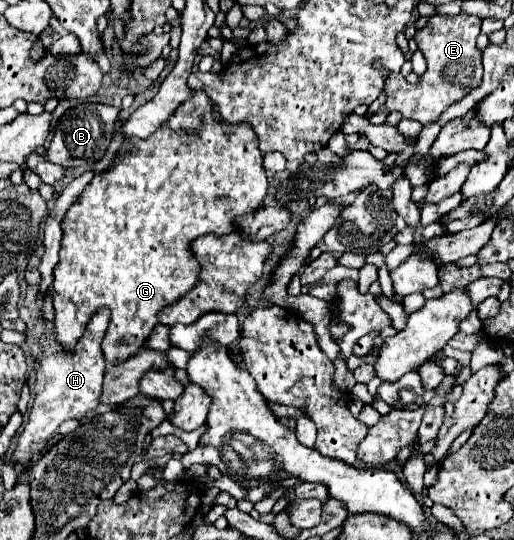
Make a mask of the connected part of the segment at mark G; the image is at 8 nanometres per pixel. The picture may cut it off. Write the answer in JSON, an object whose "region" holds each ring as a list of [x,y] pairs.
{"region":[[[202,90],[194,92],[194,96],[190,100],[186,100],[186,104],[182,104],[178,108],[178,112],[174,112],[174,116],[166,124],[162,124],[162,128],[158,132],[154,132],[146,140],[132,138],[130,142],[132,142],[132,150],[128,152],[128,156],[114,160],[114,164],[106,172],[96,174],[94,180],[86,186],[86,192],[82,192],[82,196],[78,198],[78,204],[74,204],[70,208],[70,212],[66,214],[66,220],[62,222],[64,236],[62,236],[60,260],[54,266],[54,284],[52,284],[52,300],[54,300],[54,312],[56,312],[54,334],[56,334],[56,342],[62,346],[62,350],[70,348],[70,352],[72,352],[74,346],[78,344],[86,324],[94,316],[94,312],[100,310],[100,308],[106,308],[106,310],[112,312],[112,318],[110,318],[110,326],[108,326],[104,342],[102,342],[102,350],[104,350],[106,362],[114,364],[114,366],[126,362],[140,348],[144,348],[146,340],[150,338],[150,334],[154,330],[154,326],[158,324],[158,312],[162,308],[178,302],[184,294],[188,294],[200,282],[202,268],[200,268],[200,262],[196,260],[196,256],[194,256],[194,252],[190,248],[192,242],[198,236],[204,236],[204,234],[210,234],[210,232],[212,234],[238,232],[236,218],[244,216],[244,214],[254,214],[262,206],[262,202],[266,198],[266,192],[268,192],[268,180],[266,180],[266,172],[264,172],[264,166],[262,166],[262,152],[258,150],[258,136],[254,136],[254,130],[250,128],[250,124],[236,124],[234,126],[234,124],[220,124],[218,120],[214,120],[212,102]]]}

